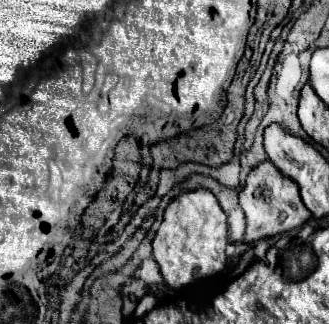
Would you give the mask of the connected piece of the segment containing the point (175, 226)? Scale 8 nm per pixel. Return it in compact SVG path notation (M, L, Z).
M198 189L182 193L168 205L164 221L152 241L152 259L158 263L164 283L174 291L182 291L198 281L210 279L224 271L226 245L228 245L226 213L210 191Z

